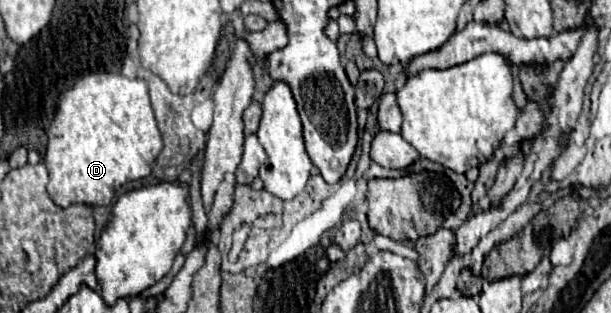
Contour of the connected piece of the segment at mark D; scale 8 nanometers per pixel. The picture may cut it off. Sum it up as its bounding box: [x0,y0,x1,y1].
[45,72,163,208]

